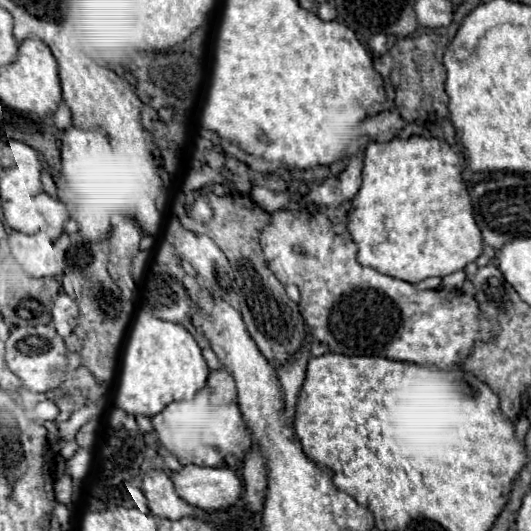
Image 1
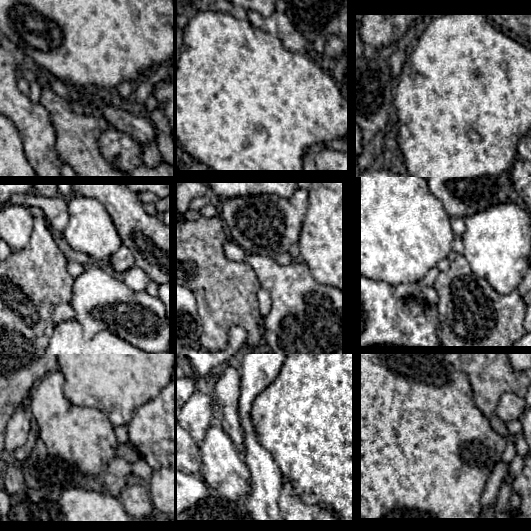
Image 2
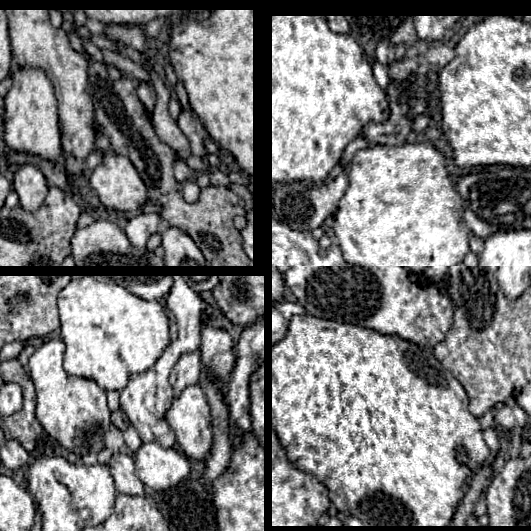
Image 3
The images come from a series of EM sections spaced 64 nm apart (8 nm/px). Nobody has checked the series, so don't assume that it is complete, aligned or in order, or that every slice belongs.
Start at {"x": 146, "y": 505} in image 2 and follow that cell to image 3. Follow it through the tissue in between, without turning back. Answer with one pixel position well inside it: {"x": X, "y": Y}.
{"x": 123, "y": 469}

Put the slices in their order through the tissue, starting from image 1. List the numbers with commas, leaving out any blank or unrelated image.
1, 3, 2

